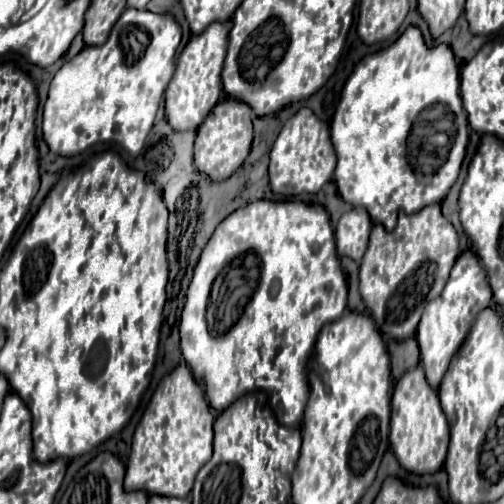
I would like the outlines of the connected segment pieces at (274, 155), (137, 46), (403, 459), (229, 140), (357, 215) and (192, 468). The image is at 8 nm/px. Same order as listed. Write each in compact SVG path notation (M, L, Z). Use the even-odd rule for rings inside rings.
M302 106L292 118L288 118L270 150L270 186L280 194L302 194L318 192L328 180L336 166L336 154L330 142L330 128L320 122L312 110Z
M126 8L102 46L84 46L52 78L42 126L50 150L74 156L96 142L118 142L138 156L172 78L180 38L182 30L170 14Z
M422 364L408 370L394 386L392 416L390 416L390 446L398 462L414 474L432 474L442 468L448 452L450 426L440 408L438 392L424 378Z
M226 98L218 102L218 106L214 106L214 110L206 116L206 122L202 122L202 126L198 128L194 142L196 168L212 180L226 180L234 170L238 170L250 152L252 116L254 112L250 110L250 106L238 102L236 98Z
M352 208L350 212L342 214L336 226L338 254L360 262L368 246L370 228L372 228L372 220L364 208Z
M178 364L160 380L134 430L124 488L186 498L198 470L212 456L212 422L214 416L204 396L204 384L194 378L186 364Z

